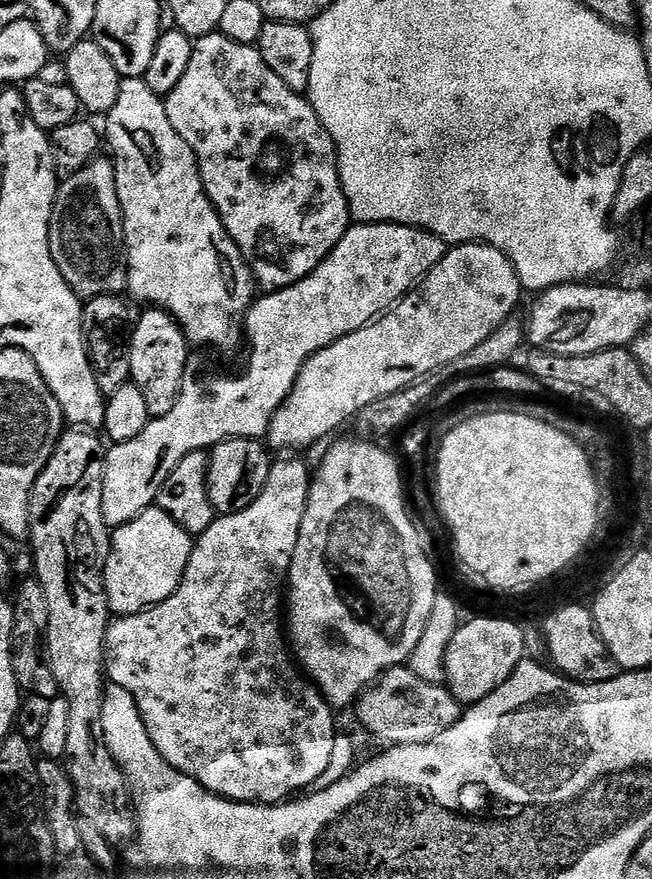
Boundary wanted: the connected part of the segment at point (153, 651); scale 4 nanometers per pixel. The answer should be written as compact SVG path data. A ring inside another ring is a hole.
M280 458L275 461L270 470L270 478L266 478L266 486L262 490L262 494L258 494L258 498L254 498L254 502L250 502L250 506L246 506L246 510L242 510L238 514L230 514L229 516L217 515L214 523L211 524L202 535L195 537L192 553L190 554L190 562L186 566L186 574L182 578L182 582L178 586L178 590L174 594L170 594L170 598L166 598L166 602L161 604L153 604L148 607L145 612L139 612L133 616L118 616L109 623L106 630L106 642L104 643L104 666L106 676L111 683L122 686L122 690L130 690L130 698L134 698L134 702L140 711L142 722L146 726L146 734L150 734L150 742L154 742L154 746L158 750L158 754L162 754L162 758L166 758L166 762L170 762L170 766L174 766L182 774L186 774L190 778L194 778L199 784L206 789L207 792L213 792L215 796L220 796L224 800L236 800L240 804L279 804L287 801L289 798L295 797L297 794L303 793L310 786L310 782L314 782L314 778L319 778L326 770L326 766L330 766L332 755L334 754L334 746L338 729L336 729L336 720L334 709L320 689L312 683L311 679L298 667L297 661L294 659L293 653L290 651L289 641L286 639L286 628L282 623L282 596L280 600L280 591L285 591L288 571L292 565L292 555L294 554L294 546L298 546L298 534L302 530L302 518L308 509L308 491L312 485L312 476L310 468L307 468L302 461L296 460L300 458Z

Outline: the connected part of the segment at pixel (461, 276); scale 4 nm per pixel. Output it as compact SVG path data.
M457 244L449 247L427 276L397 304L393 304L379 320L362 330L346 334L338 342L318 350L302 366L288 397L278 406L270 422L266 444L276 454L296 454L299 448L308 448L319 440L327 441L332 431L348 419L359 417L370 402L378 402L386 394L400 392L423 376L438 371L442 366L470 354L474 346L486 342L503 320L509 319L520 300L522 289L516 267L489 244Z

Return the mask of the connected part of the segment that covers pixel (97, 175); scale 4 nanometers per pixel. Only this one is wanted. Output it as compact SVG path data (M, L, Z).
M111 159L92 160L73 176L59 181L50 226L50 254L58 270L62 270L70 290L74 290L81 301L120 294L127 289L124 219L116 189L116 166Z

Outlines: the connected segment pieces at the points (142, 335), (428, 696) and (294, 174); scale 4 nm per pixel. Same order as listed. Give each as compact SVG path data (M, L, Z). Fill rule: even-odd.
M149 307L141 312L144 313L141 316L139 313L128 341L130 380L138 386L138 390L142 390L142 395L146 397L146 406L155 418L170 414L170 410L174 410L178 402L182 382L189 371L190 345L180 328L180 323L164 309Z
M401 666L389 668L372 687L368 688L357 699L354 713L360 719L360 724L376 740L381 740L381 745L395 746L398 744L429 744L442 730L450 730L454 722L458 722L462 715L462 705L444 684L431 684L422 682L412 673L411 667Z
M218 30L211 32L209 36L199 37L193 43L190 66L186 66L186 74L182 74L178 86L174 86L174 90L170 90L167 96L163 97L163 102L166 106L166 118L170 118L170 126L174 126L174 130L178 130L178 134L184 139L186 146L190 146L206 194L210 198L210 202L216 207L216 213L222 218L230 238L234 238L238 250L242 250L242 258L248 263L248 269L252 272L257 285L261 289L276 292L280 288L294 286L302 278L310 275L332 253L334 246L338 246L338 242L342 242L342 238L347 234L350 227L350 213L348 199L340 181L340 167L336 165L336 143L330 138L326 126L322 126L318 114L307 99L301 93L290 90L290 86L286 86L286 82L282 82L282 78L278 78L278 74L274 74L274 70L270 70L270 66L266 66L259 48L251 44L234 42L230 38L223 36ZM273 142L279 142L281 145L289 144L292 147L292 156L290 152L286 171L275 178L269 179L272 181L267 184L263 180L265 177L261 175L258 169L260 168L261 157Z

